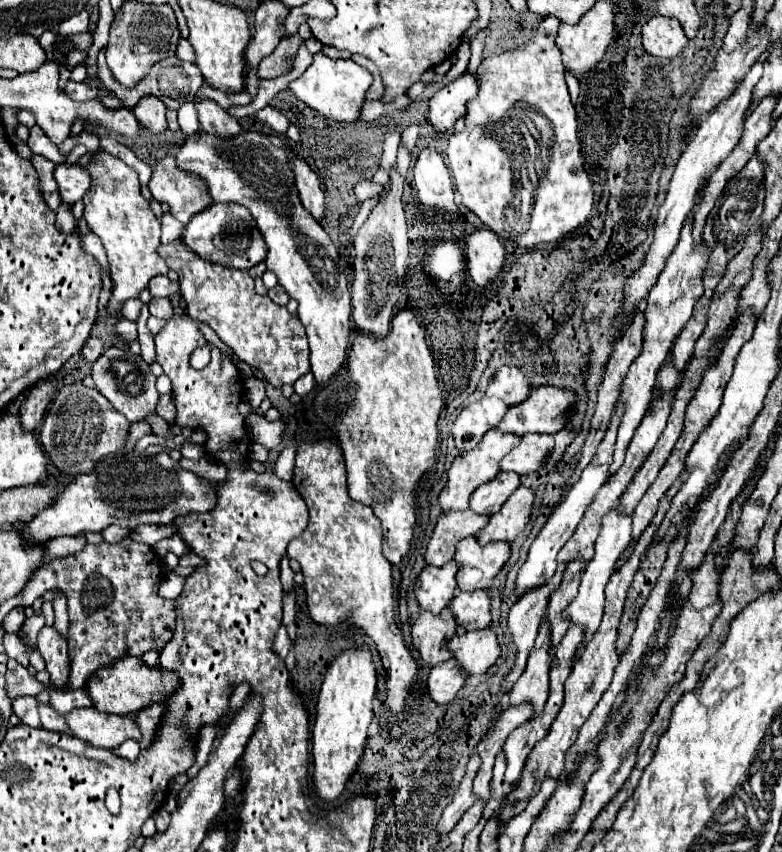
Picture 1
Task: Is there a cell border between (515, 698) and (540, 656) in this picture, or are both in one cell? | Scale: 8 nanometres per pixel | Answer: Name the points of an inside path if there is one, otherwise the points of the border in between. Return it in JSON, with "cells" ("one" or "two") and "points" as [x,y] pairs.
{"cells":"one","points":[[528,677]]}

